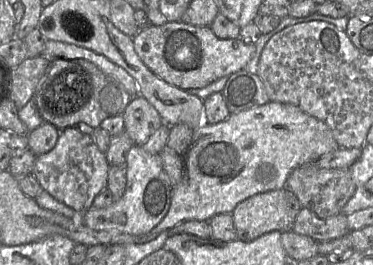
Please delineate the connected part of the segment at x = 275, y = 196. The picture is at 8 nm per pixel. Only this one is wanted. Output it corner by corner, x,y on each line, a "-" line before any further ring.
286,187
257,193
237,204
231,213
237,239
253,241
271,231
292,231
301,208
296,195

